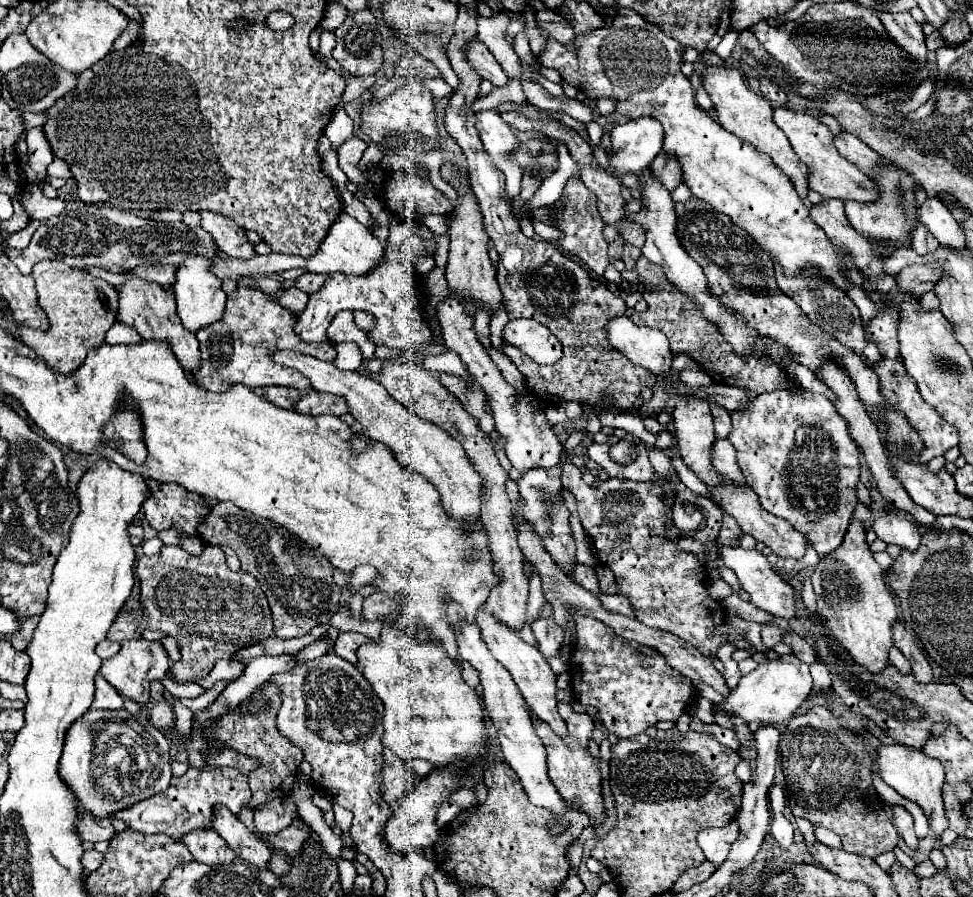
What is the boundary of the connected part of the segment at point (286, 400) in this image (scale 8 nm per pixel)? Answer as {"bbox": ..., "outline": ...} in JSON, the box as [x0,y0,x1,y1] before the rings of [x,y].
{"bbox":[253,387,301,409],"outline":[[[257,387],[253,389],[259,397],[265,397],[267,401],[271,401],[273,405],[281,407],[281,409],[293,409],[293,405],[299,401],[301,393],[293,391],[293,389],[281,389],[281,387]]]}

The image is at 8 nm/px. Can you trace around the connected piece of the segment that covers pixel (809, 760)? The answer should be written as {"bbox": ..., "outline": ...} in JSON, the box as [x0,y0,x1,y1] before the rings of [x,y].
{"bbox":[779,707,899,859],"outline":[[[815,707],[815,715],[821,717],[821,729],[809,725],[807,729],[801,727],[787,731],[779,743],[783,753],[781,767],[785,775],[785,795],[791,813],[811,821],[813,825],[835,831],[847,853],[875,859],[881,853],[893,851],[899,843],[899,833],[885,815],[885,809],[875,793],[871,777],[873,759],[865,749],[863,737],[841,727],[825,707]]]}

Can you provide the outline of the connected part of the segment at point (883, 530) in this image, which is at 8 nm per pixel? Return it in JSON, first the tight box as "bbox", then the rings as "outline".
{"bbox":[873,513,921,551],"outline":[[[883,513],[873,523],[873,531],[875,531],[877,539],[881,539],[887,545],[891,543],[891,545],[897,545],[907,551],[919,549],[921,533],[919,533],[919,527],[911,519],[901,519],[893,513]]]}

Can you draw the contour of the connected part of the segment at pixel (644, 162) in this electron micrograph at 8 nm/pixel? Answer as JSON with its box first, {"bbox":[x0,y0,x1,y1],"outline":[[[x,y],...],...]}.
{"bbox":[609,117,663,175],"outline":[[[641,117],[613,127],[613,153],[609,155],[615,175],[639,175],[651,165],[663,147],[663,127],[655,117]]]}

